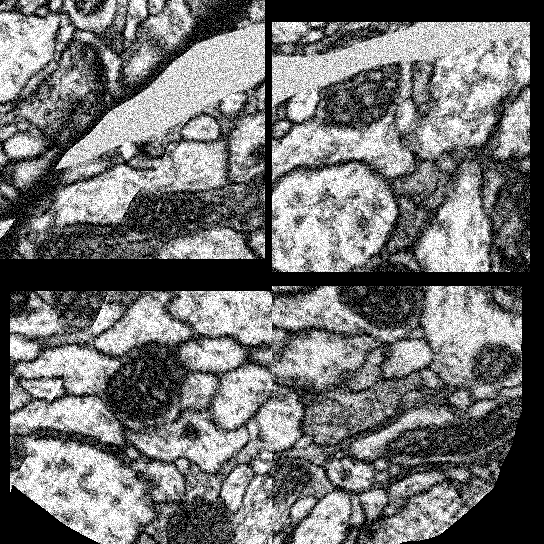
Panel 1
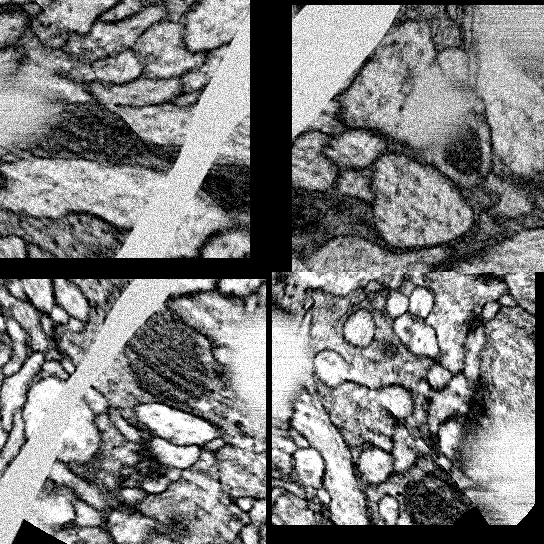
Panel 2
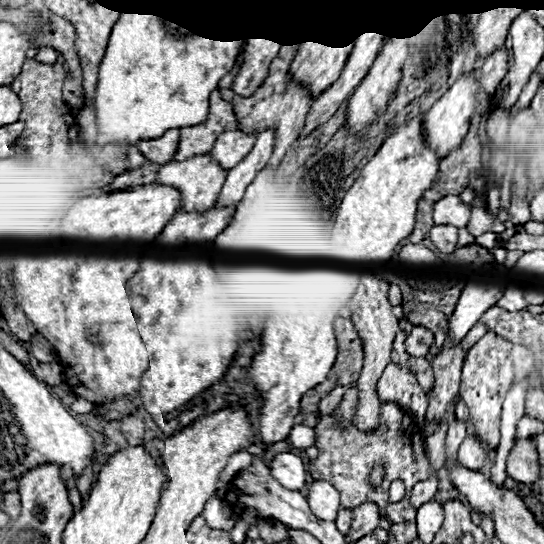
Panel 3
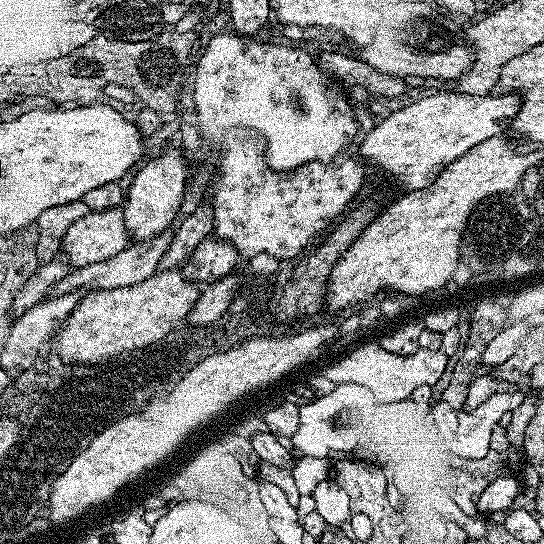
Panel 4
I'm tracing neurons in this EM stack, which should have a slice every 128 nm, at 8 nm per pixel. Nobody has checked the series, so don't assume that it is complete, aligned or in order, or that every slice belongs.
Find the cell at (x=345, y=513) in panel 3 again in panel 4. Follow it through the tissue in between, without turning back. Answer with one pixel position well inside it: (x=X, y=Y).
(x=428, y=341)

